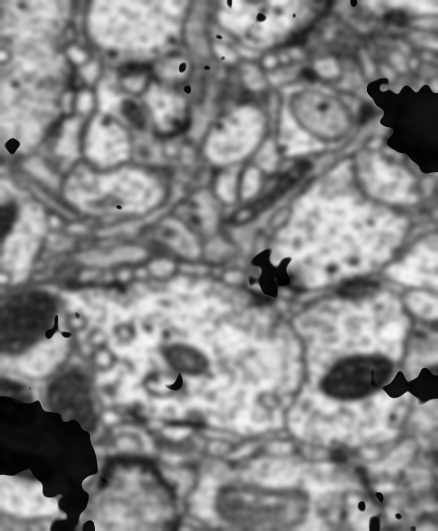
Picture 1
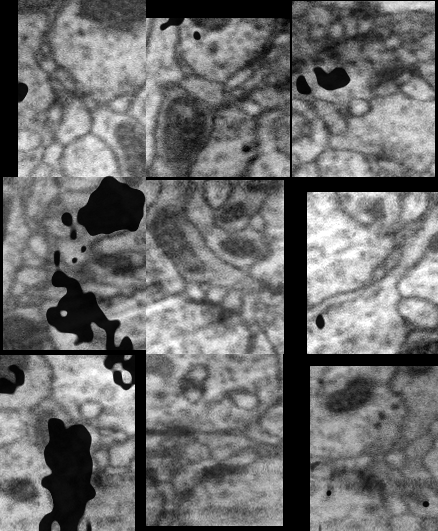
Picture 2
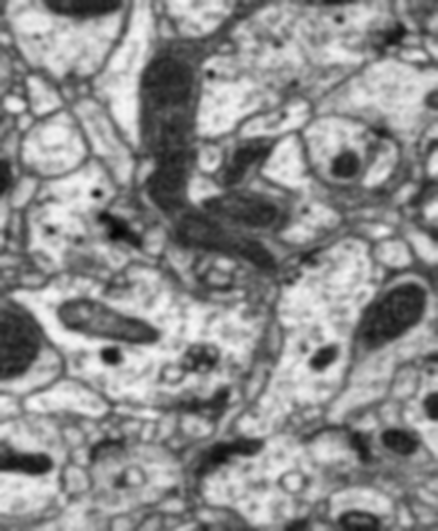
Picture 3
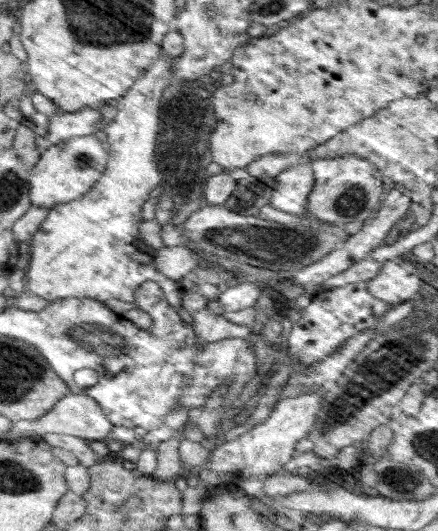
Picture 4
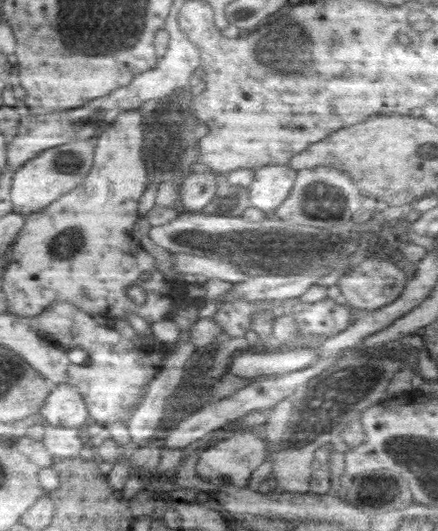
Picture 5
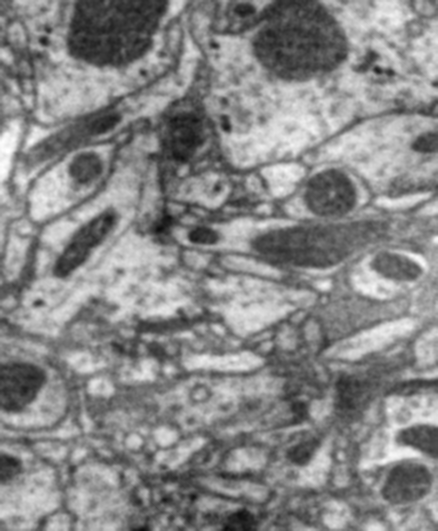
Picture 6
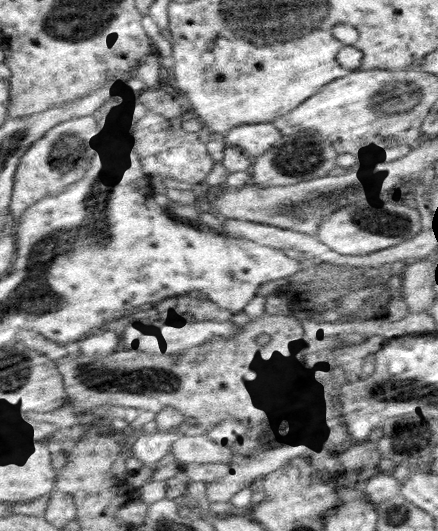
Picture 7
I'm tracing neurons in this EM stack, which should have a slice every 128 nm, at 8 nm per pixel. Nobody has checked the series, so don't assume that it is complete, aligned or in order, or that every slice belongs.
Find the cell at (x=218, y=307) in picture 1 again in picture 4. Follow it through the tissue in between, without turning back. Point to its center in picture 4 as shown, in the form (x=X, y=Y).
(x=144, y=375)

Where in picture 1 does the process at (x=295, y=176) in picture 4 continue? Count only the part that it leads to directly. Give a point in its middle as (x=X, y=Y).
(x=335, y=234)

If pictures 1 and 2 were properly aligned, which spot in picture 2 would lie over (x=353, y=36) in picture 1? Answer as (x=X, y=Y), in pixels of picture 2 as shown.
(x=315, y=39)

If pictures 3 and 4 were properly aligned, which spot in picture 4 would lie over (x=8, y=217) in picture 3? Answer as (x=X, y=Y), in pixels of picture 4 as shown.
(x=18, y=237)

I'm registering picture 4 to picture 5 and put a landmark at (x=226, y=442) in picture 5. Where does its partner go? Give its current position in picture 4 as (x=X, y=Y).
(x=250, y=438)

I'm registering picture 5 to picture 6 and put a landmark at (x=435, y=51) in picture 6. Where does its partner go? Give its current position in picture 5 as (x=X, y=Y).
(x=422, y=60)

